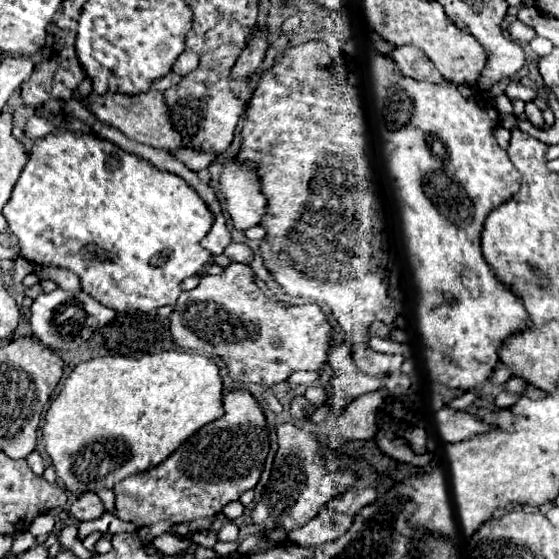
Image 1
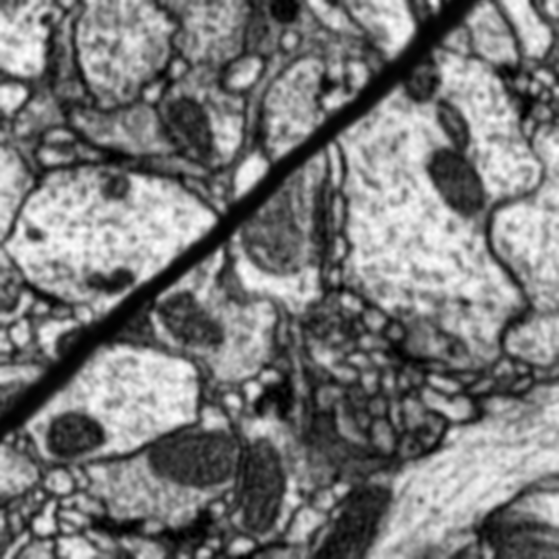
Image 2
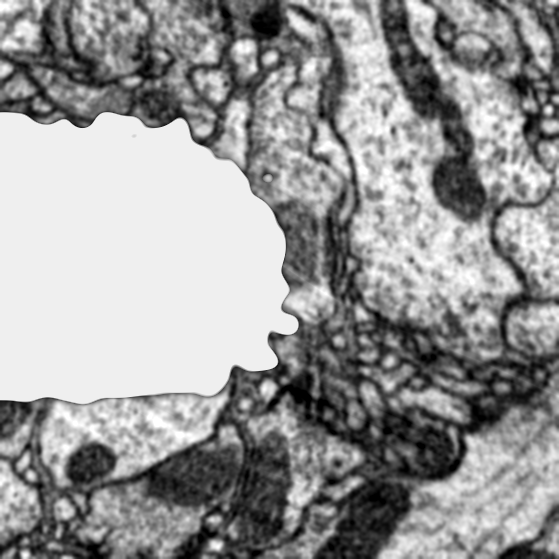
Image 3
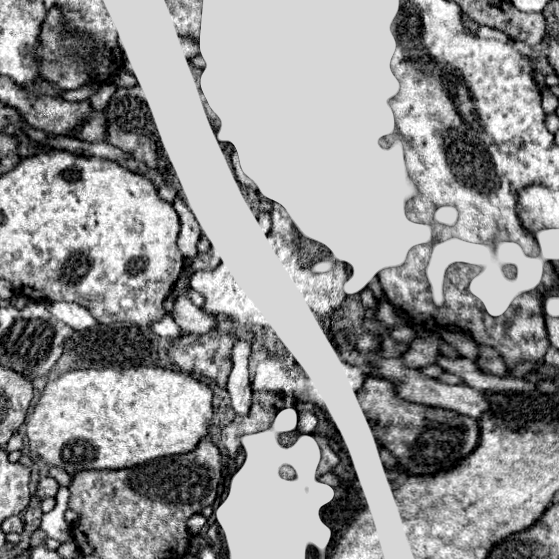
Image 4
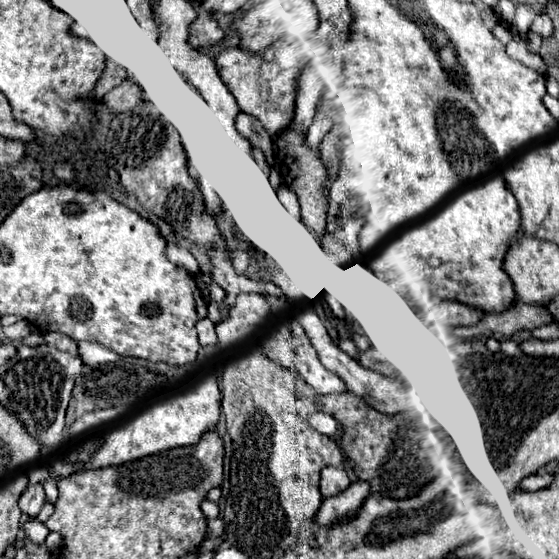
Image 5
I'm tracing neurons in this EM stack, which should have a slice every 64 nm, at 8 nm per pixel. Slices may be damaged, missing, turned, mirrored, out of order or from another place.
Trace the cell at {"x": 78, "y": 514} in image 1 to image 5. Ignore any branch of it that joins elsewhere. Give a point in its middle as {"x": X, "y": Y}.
{"x": 31, "y": 502}

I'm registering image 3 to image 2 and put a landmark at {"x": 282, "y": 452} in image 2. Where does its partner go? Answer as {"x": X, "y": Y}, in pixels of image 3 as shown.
{"x": 291, "y": 453}

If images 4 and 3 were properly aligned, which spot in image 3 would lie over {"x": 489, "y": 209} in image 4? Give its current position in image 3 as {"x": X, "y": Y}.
{"x": 467, "y": 225}

